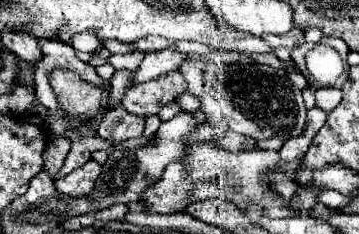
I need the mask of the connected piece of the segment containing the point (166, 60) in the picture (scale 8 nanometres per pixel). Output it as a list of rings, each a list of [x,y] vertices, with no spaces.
[[[160,50],[160,52],[146,54],[144,60],[140,62],[136,74],[134,74],[134,84],[138,80],[148,82],[148,80],[158,78],[160,74],[166,74],[170,70],[178,70],[180,62],[184,62],[184,60],[188,60],[188,56],[174,52],[174,50]]]

